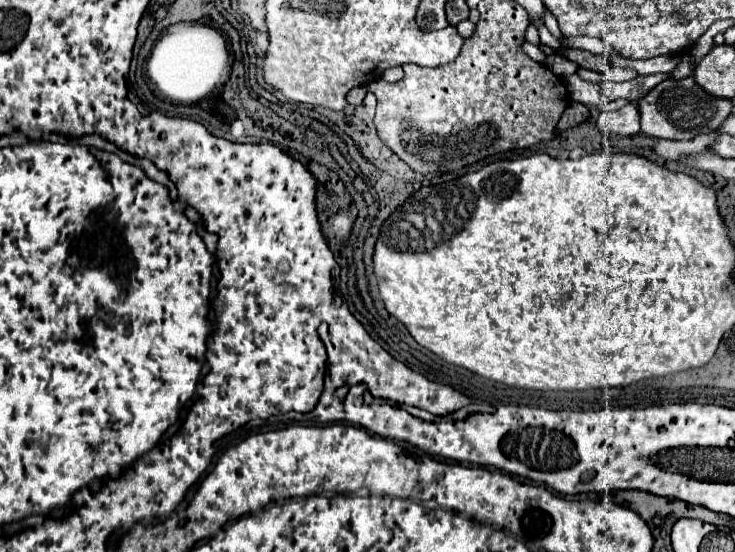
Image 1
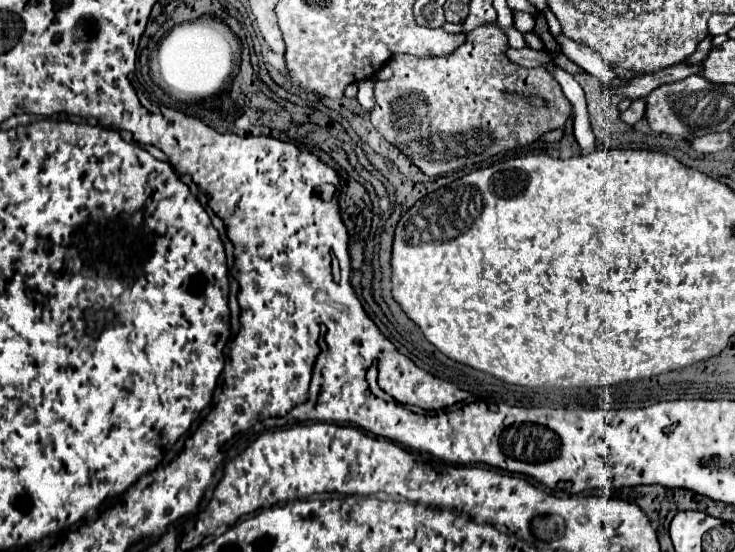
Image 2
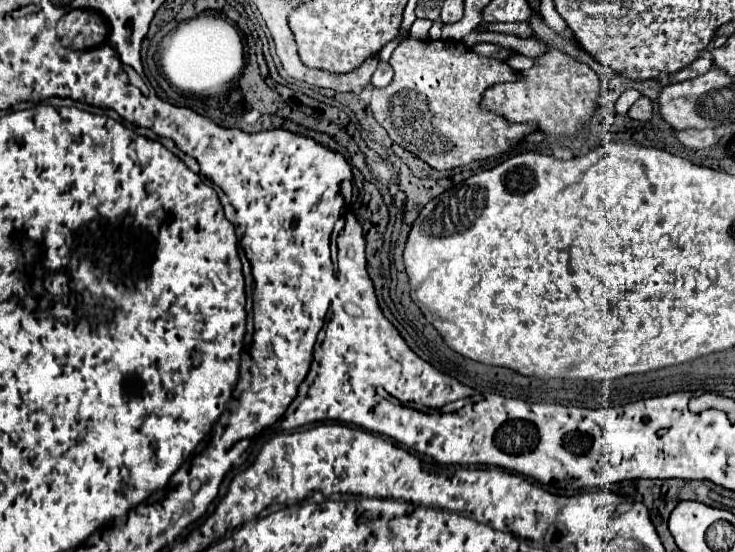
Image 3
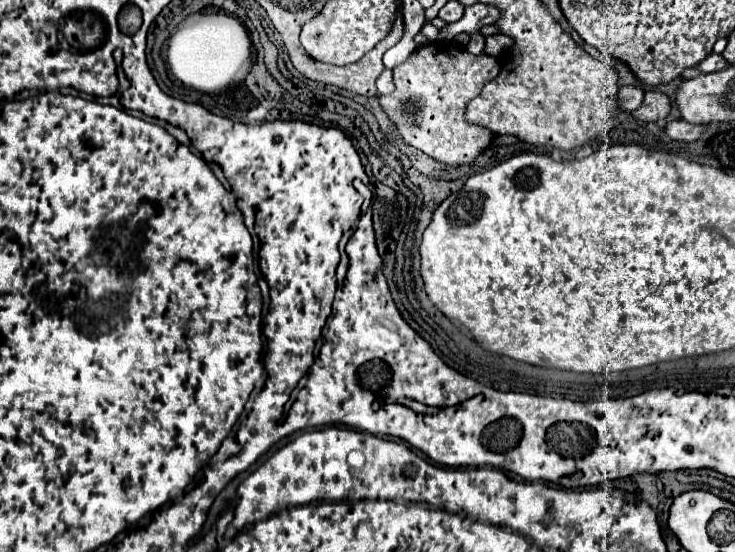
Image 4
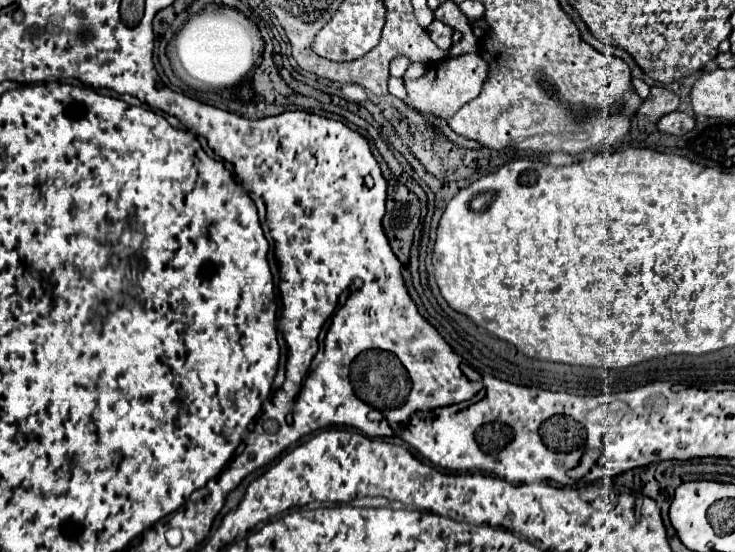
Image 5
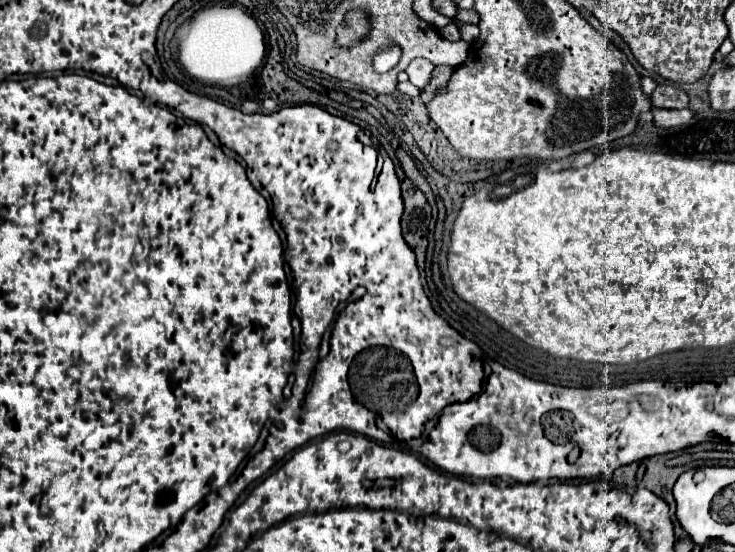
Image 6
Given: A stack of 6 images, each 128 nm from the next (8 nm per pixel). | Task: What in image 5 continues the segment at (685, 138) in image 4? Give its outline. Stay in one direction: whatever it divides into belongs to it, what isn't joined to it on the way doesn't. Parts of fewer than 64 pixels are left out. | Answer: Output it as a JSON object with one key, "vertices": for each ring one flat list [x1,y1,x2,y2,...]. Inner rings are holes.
{"vertices":[[672,112,668,116,662,116,660,122,658,122,658,128,660,132,666,132,666,134,672,134,672,136,680,136,680,134,686,134,690,130,694,130,696,126,696,120,694,116,688,116,684,112]]}

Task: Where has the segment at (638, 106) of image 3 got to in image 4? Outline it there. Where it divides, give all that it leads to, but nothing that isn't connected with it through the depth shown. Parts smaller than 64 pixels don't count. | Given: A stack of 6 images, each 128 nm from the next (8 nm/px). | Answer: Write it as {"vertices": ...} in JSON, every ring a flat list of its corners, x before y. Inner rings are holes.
{"vertices":[[646,92,640,108,632,112,636,120,644,120,644,122,658,122,664,120,668,114,670,114,670,100,660,92]]}

